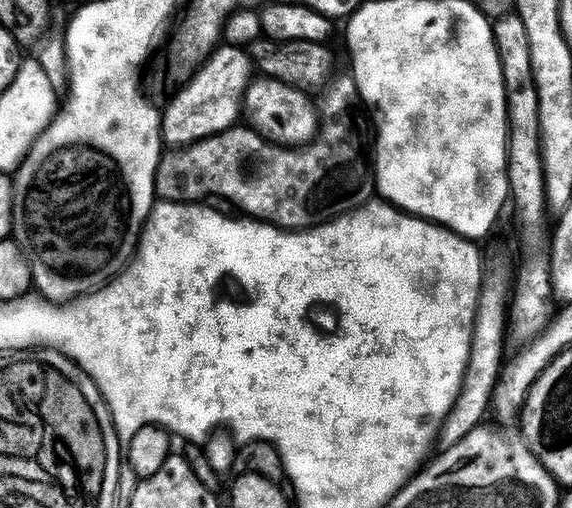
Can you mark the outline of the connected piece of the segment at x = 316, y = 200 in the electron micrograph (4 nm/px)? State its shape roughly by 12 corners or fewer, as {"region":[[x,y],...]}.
{"region":[[346,121],[309,147],[253,129],[163,152],[166,203],[223,196],[247,218],[313,229],[367,204]]}

